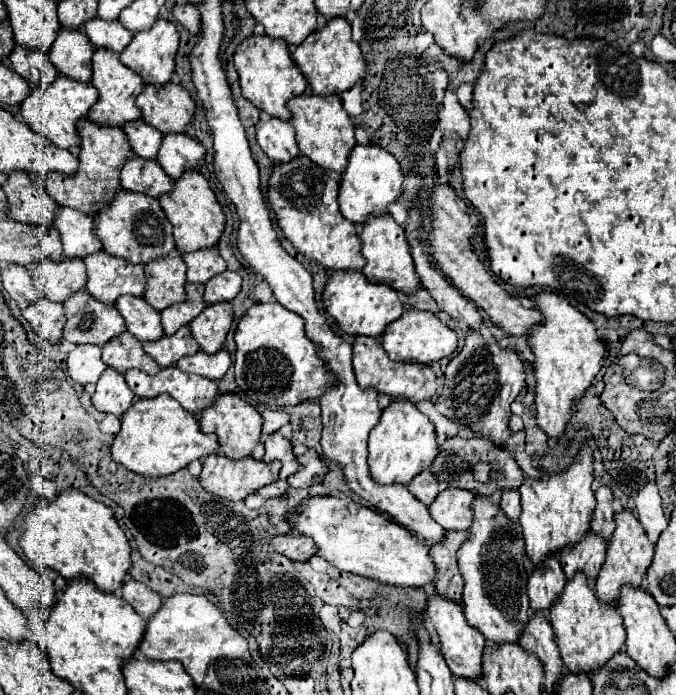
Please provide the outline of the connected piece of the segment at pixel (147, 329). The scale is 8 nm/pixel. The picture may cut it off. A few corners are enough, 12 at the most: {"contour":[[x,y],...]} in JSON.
{"contour":[[126,294],[116,308],[140,342],[164,336],[160,312]]}

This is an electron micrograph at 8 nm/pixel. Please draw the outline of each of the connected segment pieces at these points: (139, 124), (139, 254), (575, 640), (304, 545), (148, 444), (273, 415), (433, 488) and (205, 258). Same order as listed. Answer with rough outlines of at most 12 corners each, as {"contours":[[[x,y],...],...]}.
{"contours":[[[144,120],[126,122],[132,150],[156,158],[162,134]],[[122,188],[94,234],[108,254],[146,264],[176,248],[152,196]],[[584,574],[550,606],[564,666],[592,672],[624,646],[616,604]],[[296,532],[274,536],[270,546],[286,558],[306,562],[316,544]],[[168,394],[124,412],[112,458],[166,476],[220,452]],[[264,410],[264,436],[288,424],[288,412]],[[430,470],[420,472],[406,488],[424,504],[440,494]],[[216,248],[182,254],[186,278],[204,284],[226,270]]]}

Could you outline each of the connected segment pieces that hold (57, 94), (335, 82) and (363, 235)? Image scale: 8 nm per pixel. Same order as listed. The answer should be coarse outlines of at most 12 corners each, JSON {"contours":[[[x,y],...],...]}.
{"contours":[[[58,74],[20,104],[32,130],[60,148],[98,100],[92,84]],[[346,18],[292,52],[314,94],[340,94],[366,62]],[[390,212],[368,216],[358,236],[376,284],[412,294],[420,278]]]}

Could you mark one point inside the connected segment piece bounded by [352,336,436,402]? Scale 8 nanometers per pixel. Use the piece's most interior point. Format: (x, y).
(372, 367)

